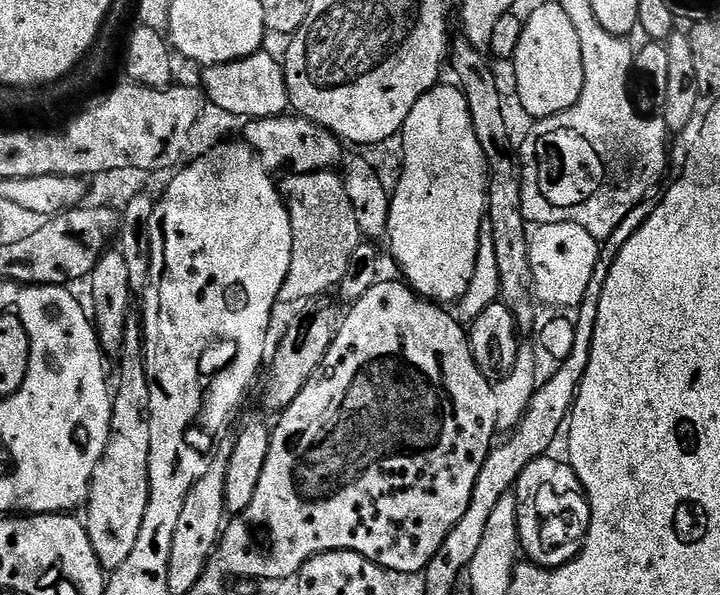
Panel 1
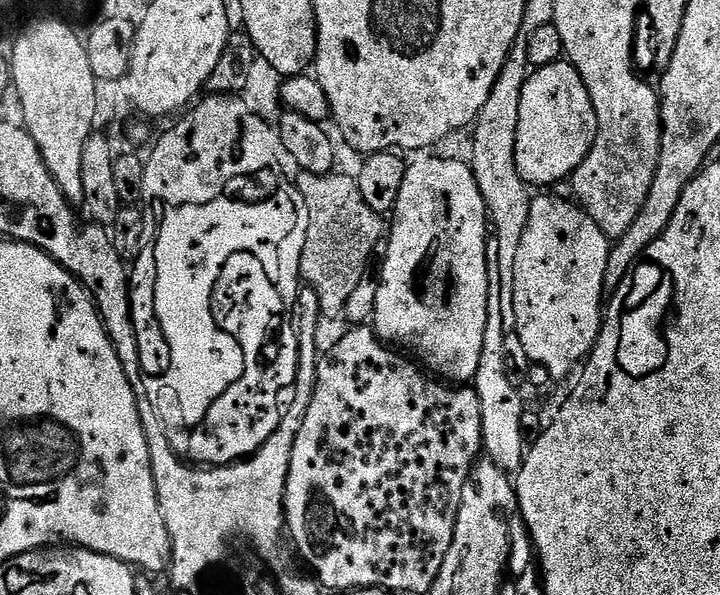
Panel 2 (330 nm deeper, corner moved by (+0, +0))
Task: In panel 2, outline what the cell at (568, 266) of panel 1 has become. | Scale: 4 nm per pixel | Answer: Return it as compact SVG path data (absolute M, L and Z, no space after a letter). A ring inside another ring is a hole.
M539 195L533 199L528 225L522 234L522 246L518 246L518 258L514 258L510 266L514 282L510 316L516 319L514 330L529 361L544 366L556 382L572 371L575 373L578 366L592 355L606 315L603 282L606 278L610 238L594 222L594 218L590 218L583 208L569 200L563 200L560 196Z

